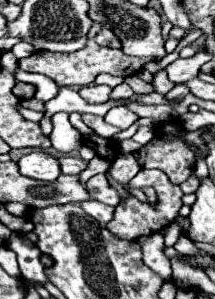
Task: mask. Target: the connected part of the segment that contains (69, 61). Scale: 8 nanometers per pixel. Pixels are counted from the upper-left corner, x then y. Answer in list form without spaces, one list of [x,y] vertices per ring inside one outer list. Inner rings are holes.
[[[89,40],[83,50],[77,50],[77,52],[71,52],[71,54],[53,54],[49,51],[34,52],[31,56],[19,60],[19,68],[25,70],[25,72],[45,74],[57,86],[89,86],[89,84],[95,82],[97,74],[101,74],[101,72],[125,78],[125,76],[131,76],[131,74],[139,72],[145,62],[147,62],[147,58],[131,58],[131,56],[123,54],[123,50],[103,48],[103,46],[95,44],[93,40]]]

